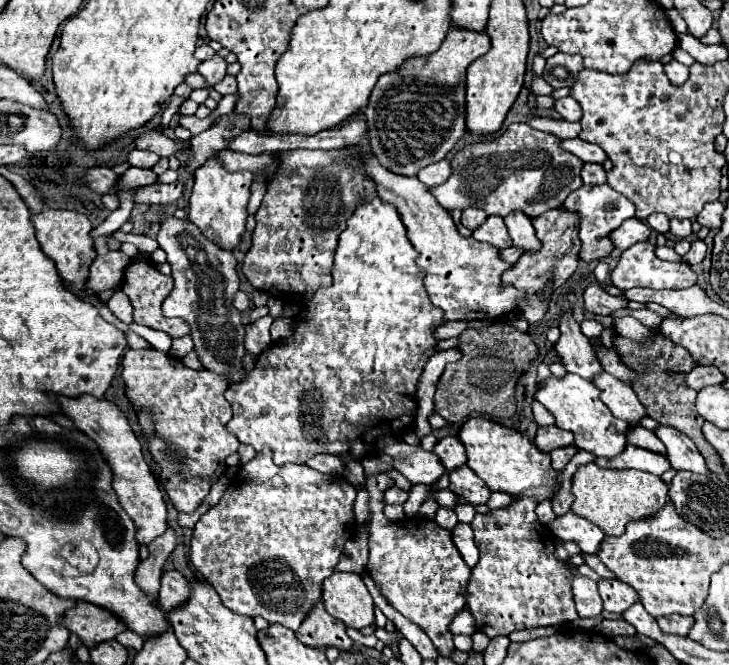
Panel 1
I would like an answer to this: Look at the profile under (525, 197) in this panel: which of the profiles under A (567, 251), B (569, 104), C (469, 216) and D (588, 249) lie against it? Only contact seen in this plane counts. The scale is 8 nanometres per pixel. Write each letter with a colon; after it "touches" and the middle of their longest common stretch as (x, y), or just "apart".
A: touches (546, 211)
B: apart
C: touches (476, 208)
D: touches (571, 192)

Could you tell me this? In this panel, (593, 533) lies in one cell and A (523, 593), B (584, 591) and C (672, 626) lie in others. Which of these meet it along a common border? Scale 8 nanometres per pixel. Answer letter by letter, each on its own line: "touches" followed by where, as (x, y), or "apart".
A: touches (551, 531)
B: apart
C: apart

